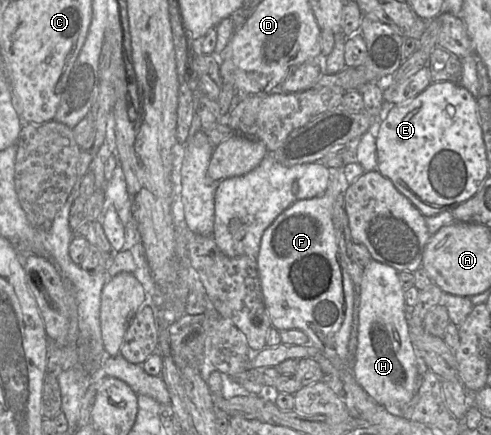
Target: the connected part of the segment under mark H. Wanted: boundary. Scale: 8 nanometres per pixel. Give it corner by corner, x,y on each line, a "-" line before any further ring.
371,260
363,268
362,281
359,286
360,311
358,325
358,343
352,370
356,381
380,405
396,416
401,416
401,407
409,403
415,395
419,381
417,354
410,340
404,289
395,268

